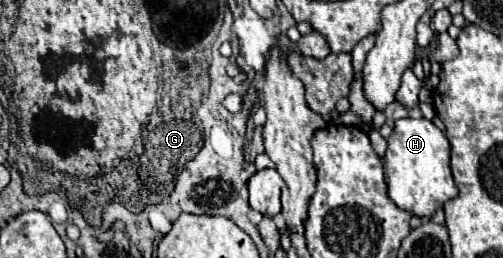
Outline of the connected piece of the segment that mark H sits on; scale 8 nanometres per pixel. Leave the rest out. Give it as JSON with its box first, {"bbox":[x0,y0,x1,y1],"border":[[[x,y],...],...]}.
{"bbox":[384,119,458,219],"border":[[[398,119],[392,135],[388,137],[388,149],[384,155],[388,197],[400,209],[420,217],[430,219],[446,201],[458,195],[450,171],[450,143],[446,135],[428,119]]]}

